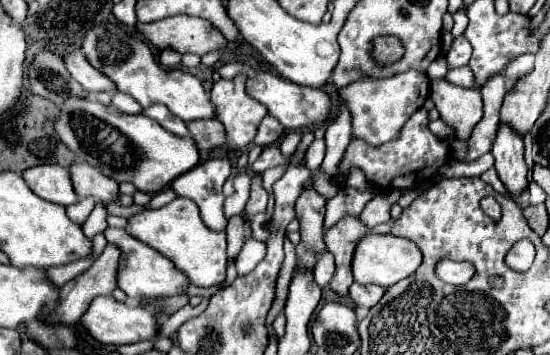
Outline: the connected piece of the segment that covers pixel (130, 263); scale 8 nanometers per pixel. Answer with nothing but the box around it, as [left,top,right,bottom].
[104,228,190,298]

